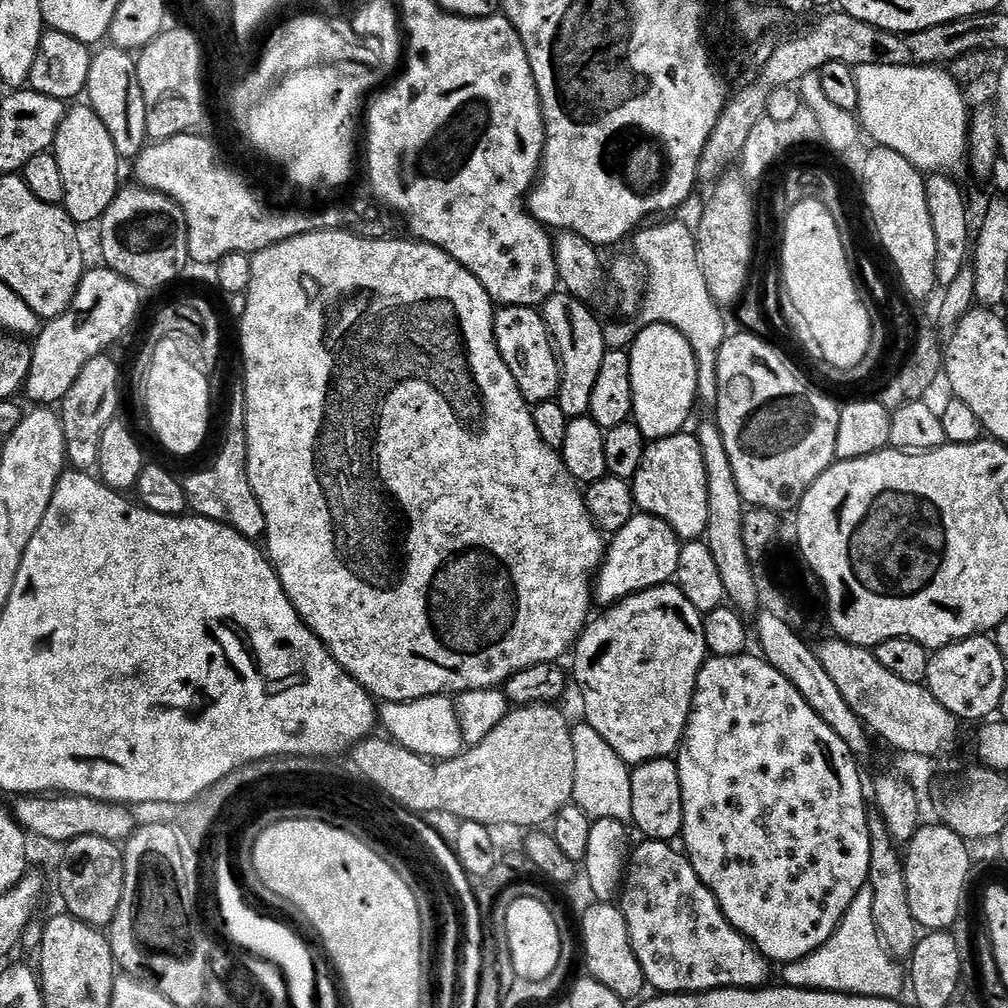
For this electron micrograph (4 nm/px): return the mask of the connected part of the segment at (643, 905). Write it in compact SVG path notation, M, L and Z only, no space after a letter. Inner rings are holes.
M645 839L627 857L622 891L618 907L626 918L630 942L642 966L647 987L657 988L665 996L686 996L706 992L723 992L725 989L760 990L768 983L773 965L746 939L722 914L714 894L694 874L694 866L683 851L672 849L671 843Z

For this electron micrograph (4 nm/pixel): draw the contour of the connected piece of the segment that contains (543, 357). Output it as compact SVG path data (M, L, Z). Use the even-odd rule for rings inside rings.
M521 304L497 307L492 317L492 333L496 339L496 348L502 354L510 374L514 374L514 382L524 384L528 392L540 392L540 396L556 400L560 391L560 362L556 358L556 349L548 334L548 327L544 325L543 315L536 308L523 308Z

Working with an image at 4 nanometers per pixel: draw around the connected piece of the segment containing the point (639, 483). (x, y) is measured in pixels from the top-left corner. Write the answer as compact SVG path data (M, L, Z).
M677 434L664 440L651 441L645 447L644 457L638 466L636 476L630 481L630 487L635 507L641 513L654 516L668 525L681 541L696 542L703 537L708 525L708 483L706 466L702 462L702 450L695 435Z

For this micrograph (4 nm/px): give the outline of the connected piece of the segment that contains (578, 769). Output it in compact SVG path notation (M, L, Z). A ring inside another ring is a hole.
M587 722L572 728L574 742L574 790L572 800L593 821L598 819L616 819L631 821L630 765L610 747L602 734L594 730Z

